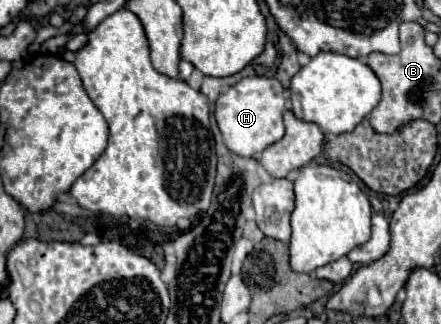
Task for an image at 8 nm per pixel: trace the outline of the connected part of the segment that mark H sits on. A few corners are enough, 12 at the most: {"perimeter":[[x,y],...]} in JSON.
{"perimeter":[[248,76],[216,100],[228,150],[256,156],[284,136],[284,88]]}

